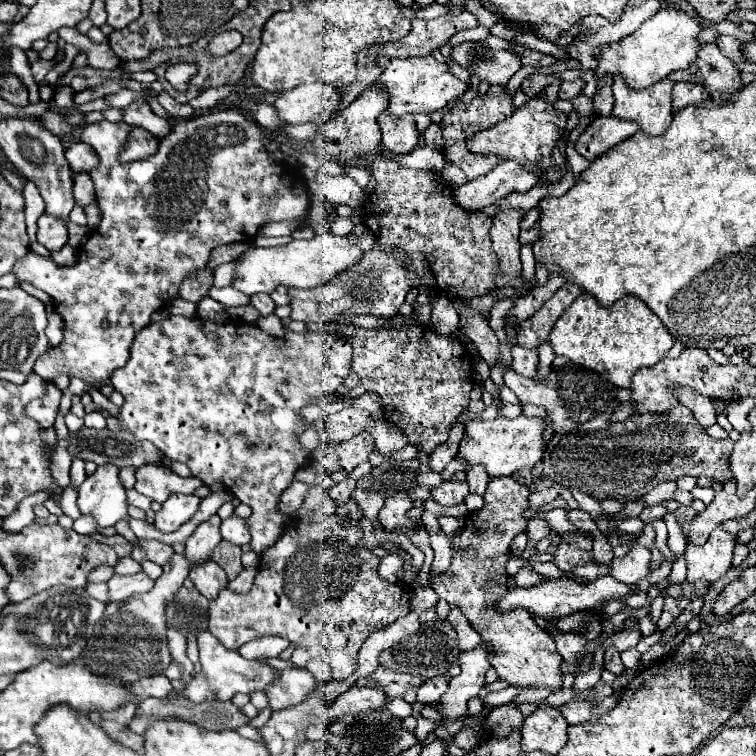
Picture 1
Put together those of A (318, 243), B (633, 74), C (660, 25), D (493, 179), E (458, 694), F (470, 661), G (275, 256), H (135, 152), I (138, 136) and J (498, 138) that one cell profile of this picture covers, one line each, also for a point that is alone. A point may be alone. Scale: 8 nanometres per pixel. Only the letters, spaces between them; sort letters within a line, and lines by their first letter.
A G
B C
D
E F
H I
J

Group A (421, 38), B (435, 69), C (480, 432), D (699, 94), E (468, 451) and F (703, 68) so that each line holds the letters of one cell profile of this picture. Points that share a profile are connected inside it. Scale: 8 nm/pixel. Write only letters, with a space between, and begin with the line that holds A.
A
B
C E
D
F

